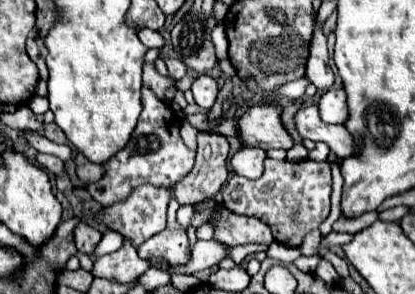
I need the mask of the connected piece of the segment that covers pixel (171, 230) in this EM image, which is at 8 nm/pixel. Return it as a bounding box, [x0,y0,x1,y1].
[138,202,192,266]

